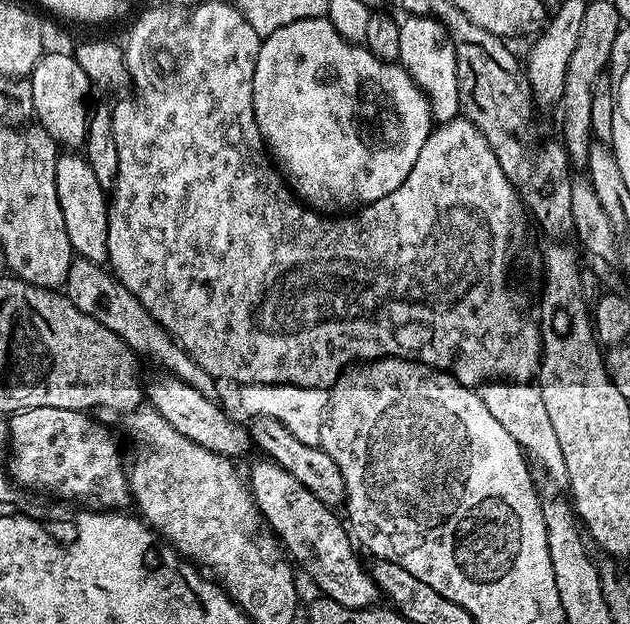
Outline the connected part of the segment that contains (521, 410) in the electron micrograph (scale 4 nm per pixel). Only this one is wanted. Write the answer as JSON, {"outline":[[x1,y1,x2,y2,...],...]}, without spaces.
{"outline":[[485,381,480,384,478,394,486,409,490,409,490,414,502,425,502,429,506,429,510,437,514,437,527,462,532,465,537,463,554,482,567,484,566,461,562,461,562,449,558,446,558,437,554,434,550,416,546,414,539,386,532,381]]}

